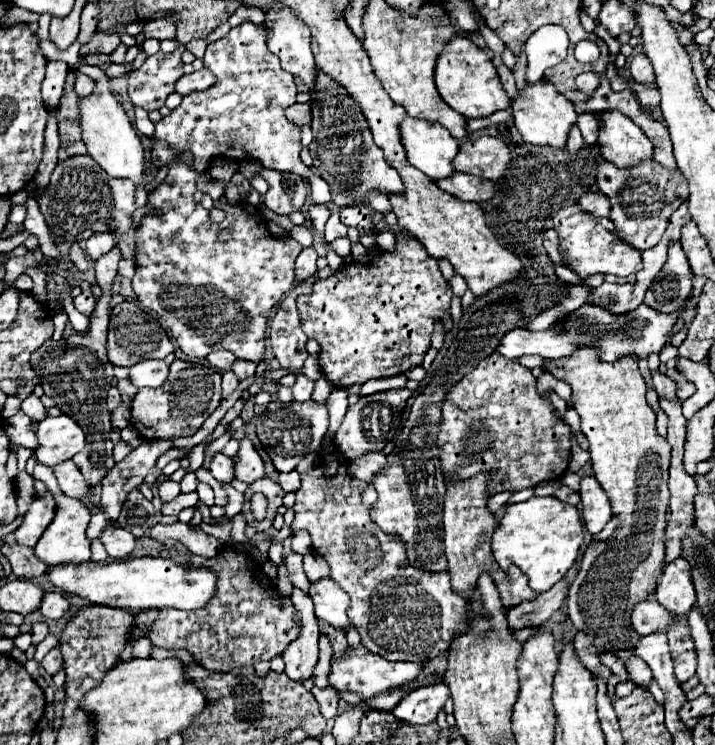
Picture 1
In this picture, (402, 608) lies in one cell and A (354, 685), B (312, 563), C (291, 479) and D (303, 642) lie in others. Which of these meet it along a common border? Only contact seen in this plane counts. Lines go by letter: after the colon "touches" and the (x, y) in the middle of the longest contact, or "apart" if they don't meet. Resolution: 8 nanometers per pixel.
A: touches (389, 659)
B: touches (324, 559)
C: touches (300, 484)
D: apart

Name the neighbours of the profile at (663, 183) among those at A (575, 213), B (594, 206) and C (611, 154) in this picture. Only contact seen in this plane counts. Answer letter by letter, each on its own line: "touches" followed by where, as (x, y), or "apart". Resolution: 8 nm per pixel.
A: touches (621, 236)
B: touches (608, 200)
C: touches (628, 166)

